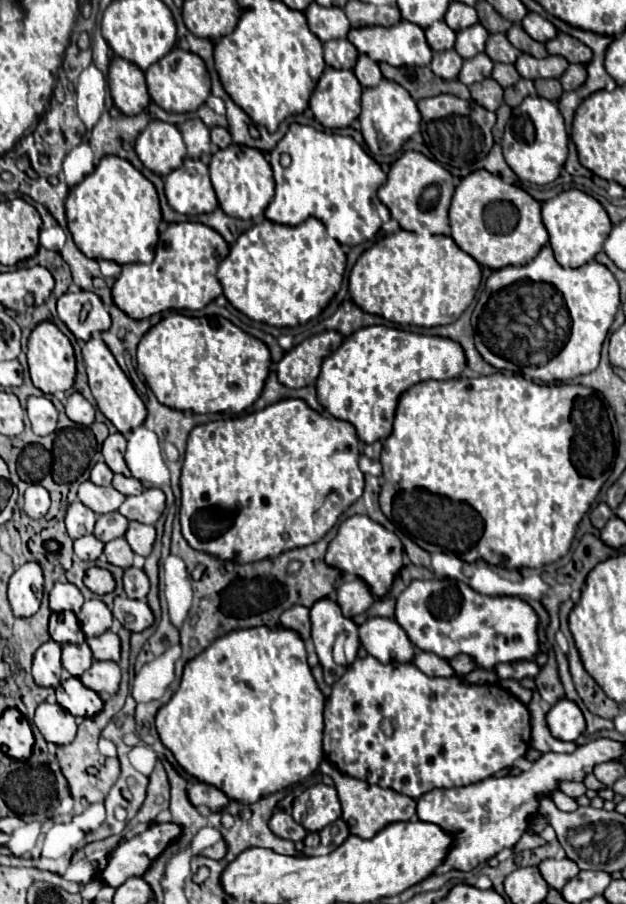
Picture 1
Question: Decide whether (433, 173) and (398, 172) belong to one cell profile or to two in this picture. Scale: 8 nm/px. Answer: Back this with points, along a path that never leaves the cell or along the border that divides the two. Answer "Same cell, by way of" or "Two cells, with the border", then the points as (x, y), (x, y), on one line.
Same cell, by way of (425, 177), (409, 177)

